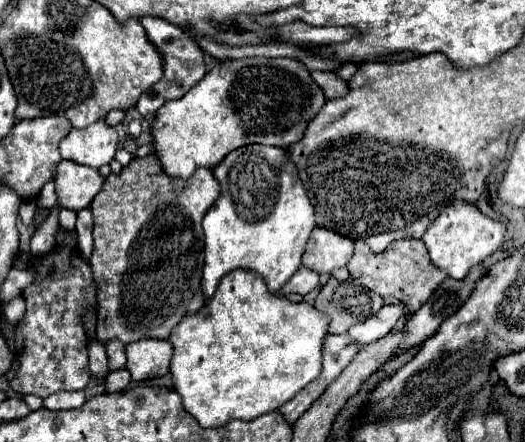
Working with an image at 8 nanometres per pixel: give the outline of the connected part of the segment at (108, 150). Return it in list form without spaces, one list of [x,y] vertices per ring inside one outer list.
[[[95,121],[85,129],[71,129],[59,143],[61,157],[89,167],[103,167],[115,159],[117,131],[105,121]]]

